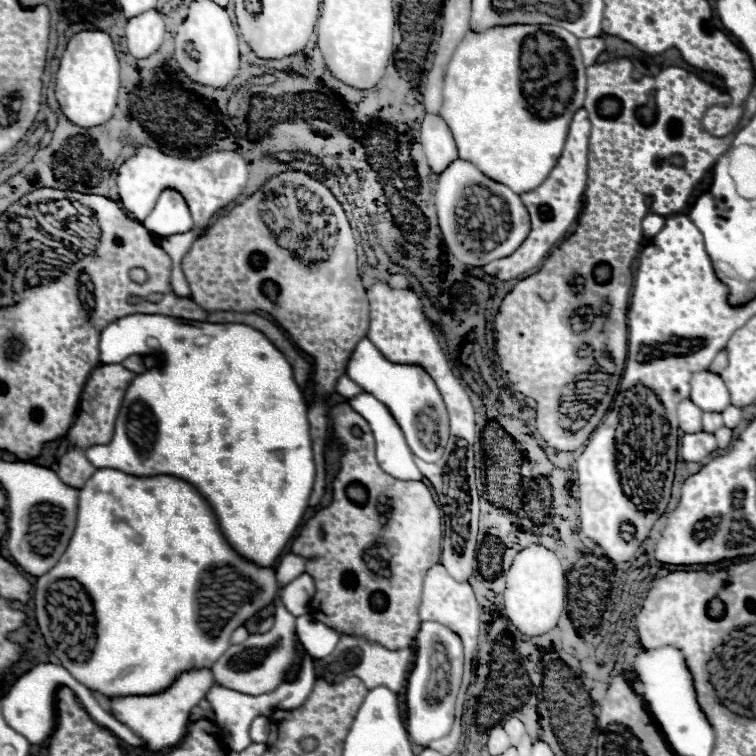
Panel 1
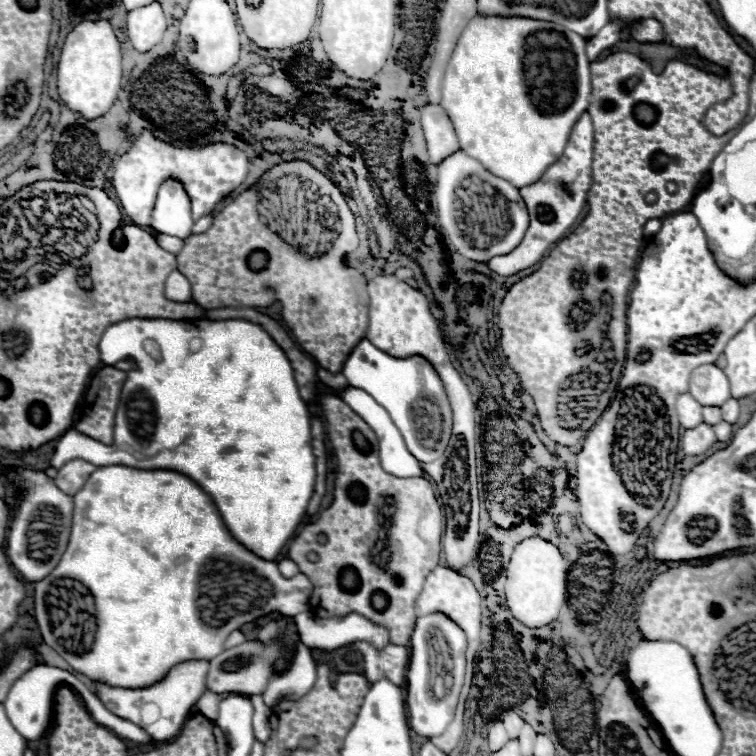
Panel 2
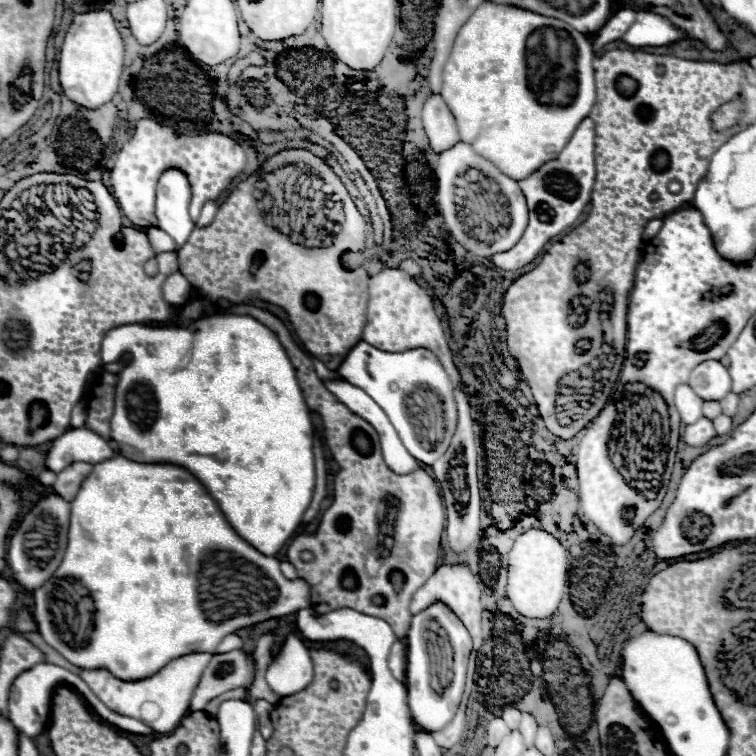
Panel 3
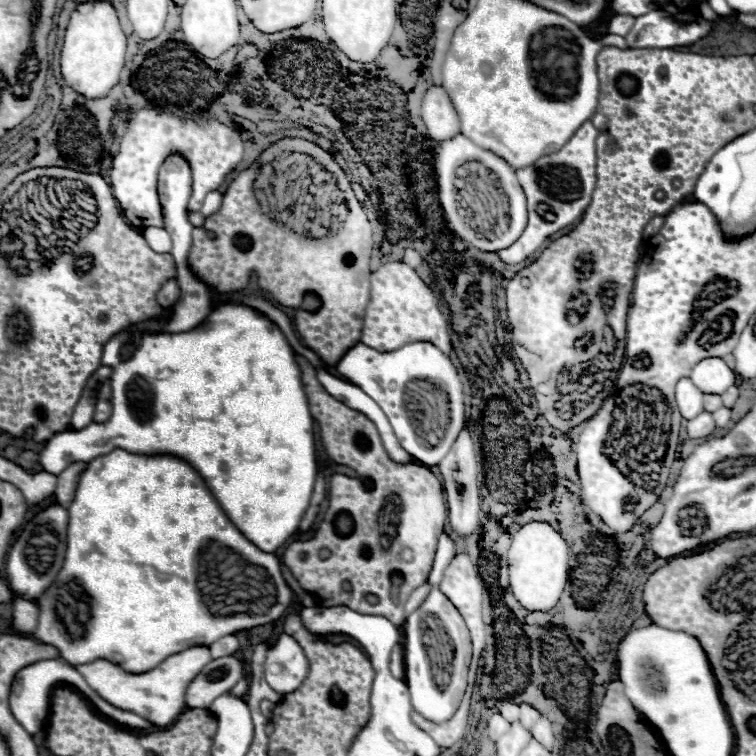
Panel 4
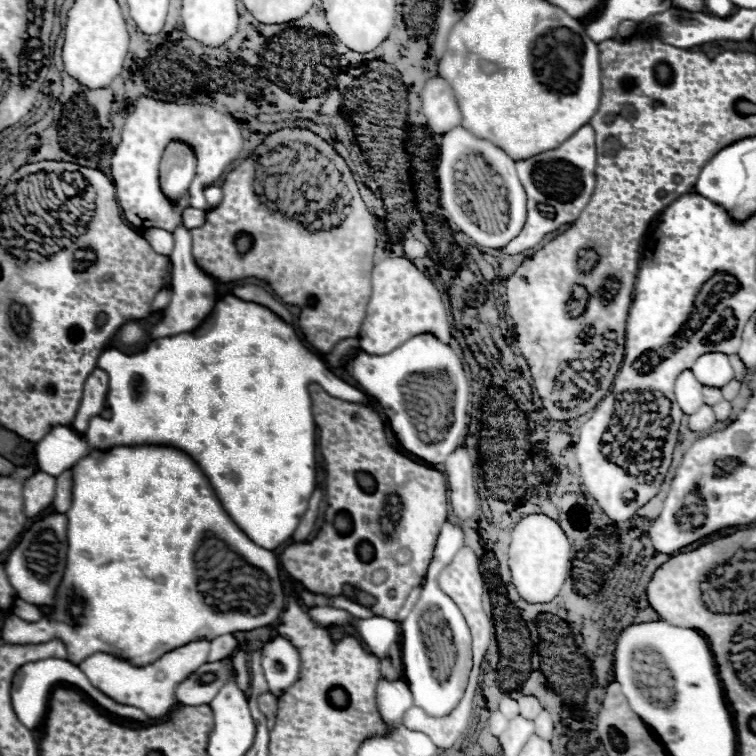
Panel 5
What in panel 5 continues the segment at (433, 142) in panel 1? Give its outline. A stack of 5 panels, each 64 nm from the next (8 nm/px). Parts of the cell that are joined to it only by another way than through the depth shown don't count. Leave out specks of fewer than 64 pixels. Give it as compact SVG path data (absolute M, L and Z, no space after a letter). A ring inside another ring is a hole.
M432 76L422 92L422 112L428 120L428 128L434 134L444 134L458 126L462 116L456 104L452 86L440 76Z

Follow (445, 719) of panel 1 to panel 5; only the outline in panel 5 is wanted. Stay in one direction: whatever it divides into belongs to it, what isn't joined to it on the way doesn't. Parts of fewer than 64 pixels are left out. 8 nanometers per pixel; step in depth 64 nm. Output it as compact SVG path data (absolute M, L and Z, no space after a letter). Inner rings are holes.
M446 520L438 534L438 544L434 548L434 558L430 562L422 594L410 614L400 622L402 630L402 666L404 680L410 686L414 704L424 708L430 716L446 716L462 698L468 674L472 668L472 638L470 628L460 612L460 608L438 588L436 576L444 564L448 564L458 548L464 546L464 530L458 522ZM430 656L440 660L440 668L434 670Z

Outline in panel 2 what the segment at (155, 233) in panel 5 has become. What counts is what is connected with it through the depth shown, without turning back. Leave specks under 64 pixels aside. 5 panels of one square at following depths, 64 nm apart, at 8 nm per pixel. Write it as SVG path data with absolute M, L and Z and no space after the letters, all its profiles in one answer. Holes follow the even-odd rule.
M160 232L154 234L154 240L156 240L156 244L160 248L164 248L166 252L172 252L172 254L178 254L180 248L182 248L182 244L184 244L184 240L174 238L174 236L168 236L168 234L160 234Z

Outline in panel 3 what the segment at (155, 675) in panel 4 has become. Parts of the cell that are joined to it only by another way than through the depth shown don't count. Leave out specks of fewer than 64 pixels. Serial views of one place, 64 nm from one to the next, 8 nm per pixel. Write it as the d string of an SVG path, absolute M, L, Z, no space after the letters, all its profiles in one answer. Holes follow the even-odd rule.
M206 652L186 654L186 656L180 656L172 662L168 662L162 670L158 670L154 676L144 678L144 680L120 680L120 678L112 676L112 672L108 672L106 668L80 670L80 676L86 680L86 684L92 688L92 692L108 708L122 712L124 716L132 716L145 724L150 724L150 728L156 730L158 734L168 734L178 726L178 722L190 710L190 696L210 660L212 660L212 654L206 654Z

